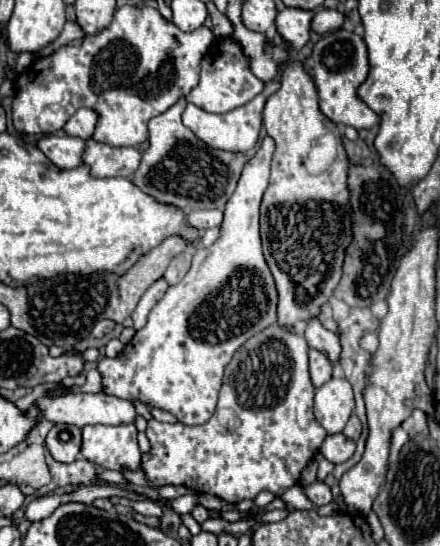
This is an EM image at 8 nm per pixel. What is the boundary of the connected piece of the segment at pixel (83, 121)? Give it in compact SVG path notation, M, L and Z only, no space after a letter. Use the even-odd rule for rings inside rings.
M78 109L68 123L64 125L64 131L72 137L80 137L80 139L88 139L98 123L98 113L94 109Z

